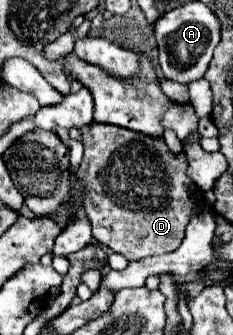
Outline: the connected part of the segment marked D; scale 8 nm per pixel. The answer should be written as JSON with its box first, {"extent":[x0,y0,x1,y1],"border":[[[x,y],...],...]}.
{"extent":[79,123,193,259],"border":[[[91,123],[87,129],[79,129],[83,137],[85,155],[79,165],[79,181],[83,183],[83,199],[91,209],[83,209],[93,231],[93,239],[115,253],[121,253],[125,259],[141,259],[149,255],[171,253],[179,247],[185,227],[193,213],[193,197],[189,191],[189,183],[193,183],[187,175],[187,159],[185,155],[173,155],[163,139],[153,139],[143,133],[129,131],[125,127]]]}

